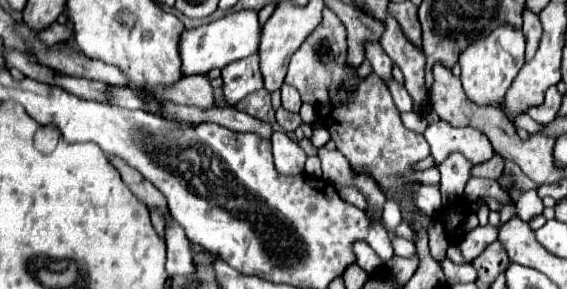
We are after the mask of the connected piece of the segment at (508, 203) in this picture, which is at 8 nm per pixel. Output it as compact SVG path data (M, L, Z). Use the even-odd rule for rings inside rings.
M473 177L467 183L464 192L465 197L472 202L481 197L497 199L502 204L501 222L507 222L515 213L515 203L512 202L510 195L501 188L496 180Z

